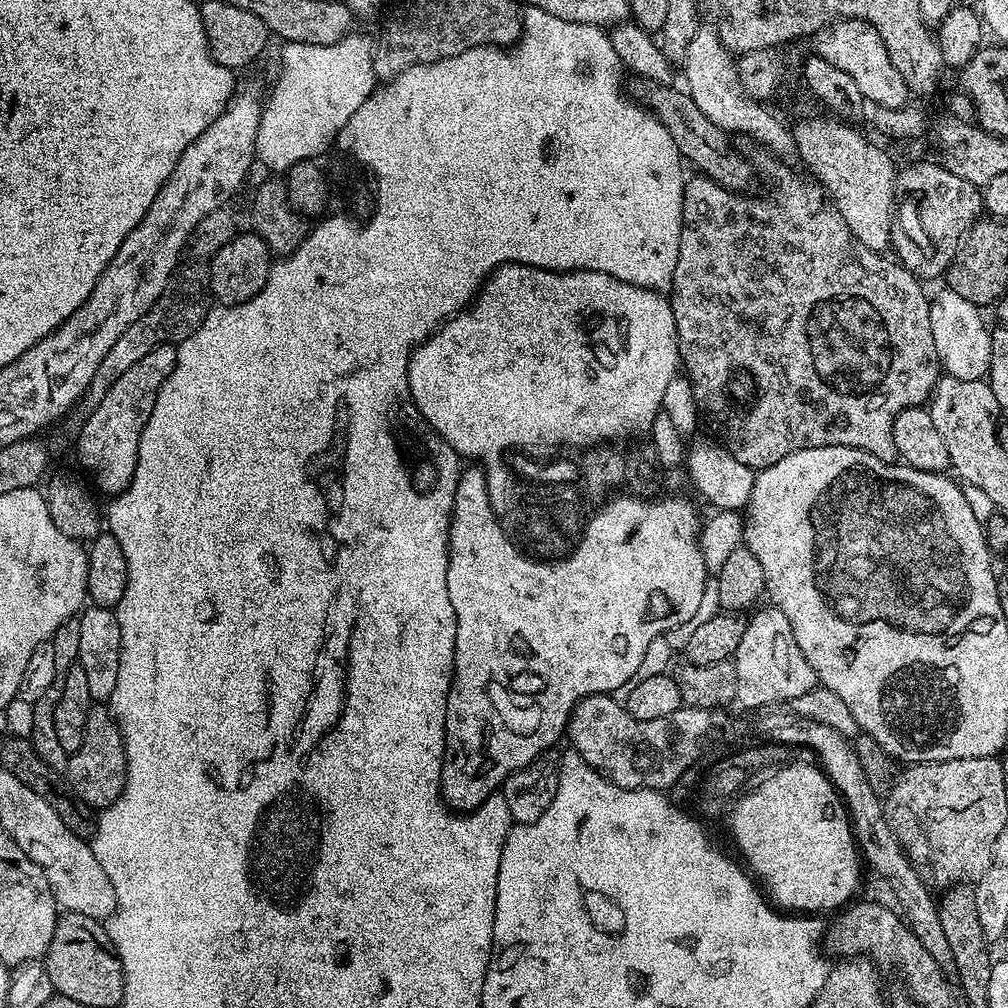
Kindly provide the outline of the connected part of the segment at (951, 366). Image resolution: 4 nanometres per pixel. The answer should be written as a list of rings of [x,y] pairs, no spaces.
[[[947,288],[933,295],[930,306],[931,334],[943,371],[966,381],[983,379],[992,364],[992,337],[979,314],[979,307]]]

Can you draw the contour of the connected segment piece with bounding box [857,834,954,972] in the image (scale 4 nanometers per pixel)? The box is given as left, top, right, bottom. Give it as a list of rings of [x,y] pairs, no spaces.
[[[896,834],[892,837],[892,844],[864,844],[864,840],[861,840],[857,844],[857,849],[863,861],[866,864],[868,862],[878,875],[884,876],[899,906],[904,908],[903,915],[908,927],[919,938],[922,946],[929,951],[934,962],[937,962],[938,966],[945,972],[953,971],[953,954],[950,942],[947,941],[946,934],[943,933],[937,901],[928,892],[930,890],[927,883],[916,870],[915,865],[908,859]]]

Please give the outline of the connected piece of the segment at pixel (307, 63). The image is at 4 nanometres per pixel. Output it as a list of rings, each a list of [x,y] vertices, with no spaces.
[[[349,34],[343,39],[333,44],[289,44],[283,45],[284,49],[280,52],[280,77],[276,80],[276,89],[272,92],[272,97],[267,97],[266,103],[263,105],[260,113],[260,125],[258,126],[258,138],[256,139],[256,160],[264,163],[266,167],[273,168],[273,173],[284,174],[288,169],[293,167],[300,161],[315,161],[318,156],[322,155],[328,147],[337,143],[342,126],[346,126],[346,122],[350,118],[350,114],[354,114],[354,110],[358,110],[362,99],[362,91],[360,92],[360,52],[356,49],[355,35]]]

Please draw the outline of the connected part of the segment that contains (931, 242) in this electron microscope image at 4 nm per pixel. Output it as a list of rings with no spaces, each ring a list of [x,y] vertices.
[[[920,160],[896,174],[898,200],[894,209],[891,251],[895,259],[918,278],[943,277],[952,264],[960,241],[982,216],[982,192],[966,178],[958,178],[943,163]]]

